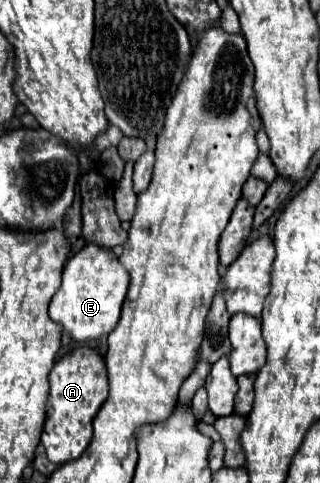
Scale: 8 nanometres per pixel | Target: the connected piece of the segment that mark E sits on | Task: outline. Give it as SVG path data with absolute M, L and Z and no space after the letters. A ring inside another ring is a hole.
M87 243L67 261L63 269L63 283L51 299L49 315L75 341L97 339L101 335L109 335L115 329L127 289L129 289L129 273L121 267L113 251L97 243Z

